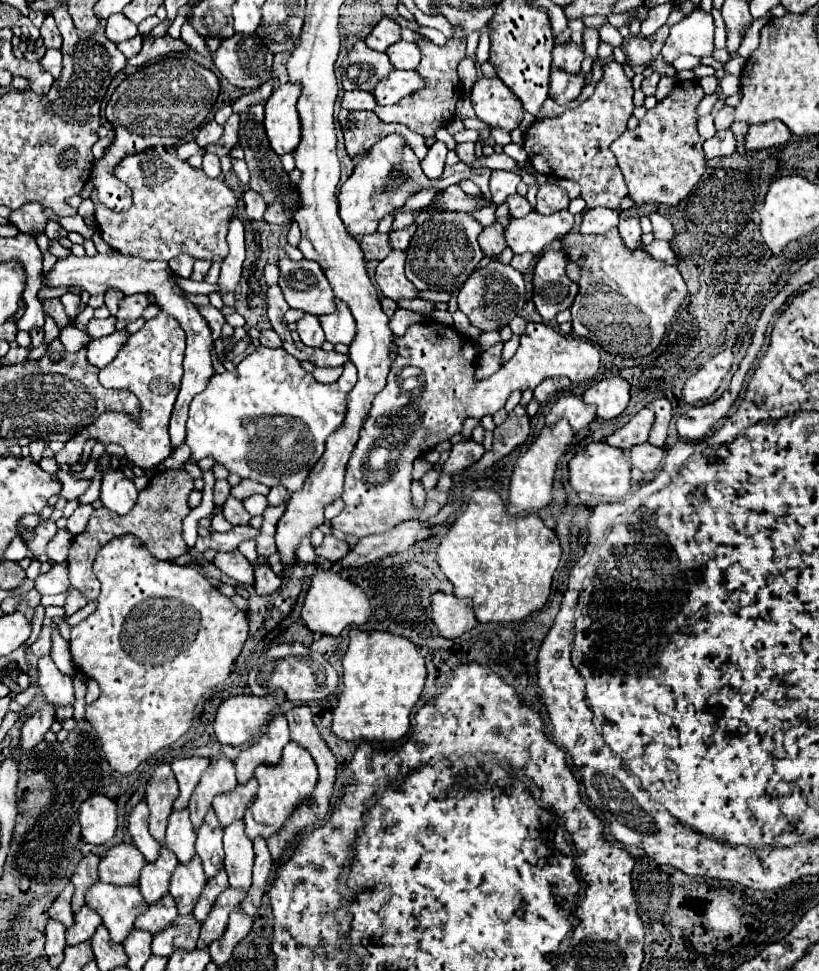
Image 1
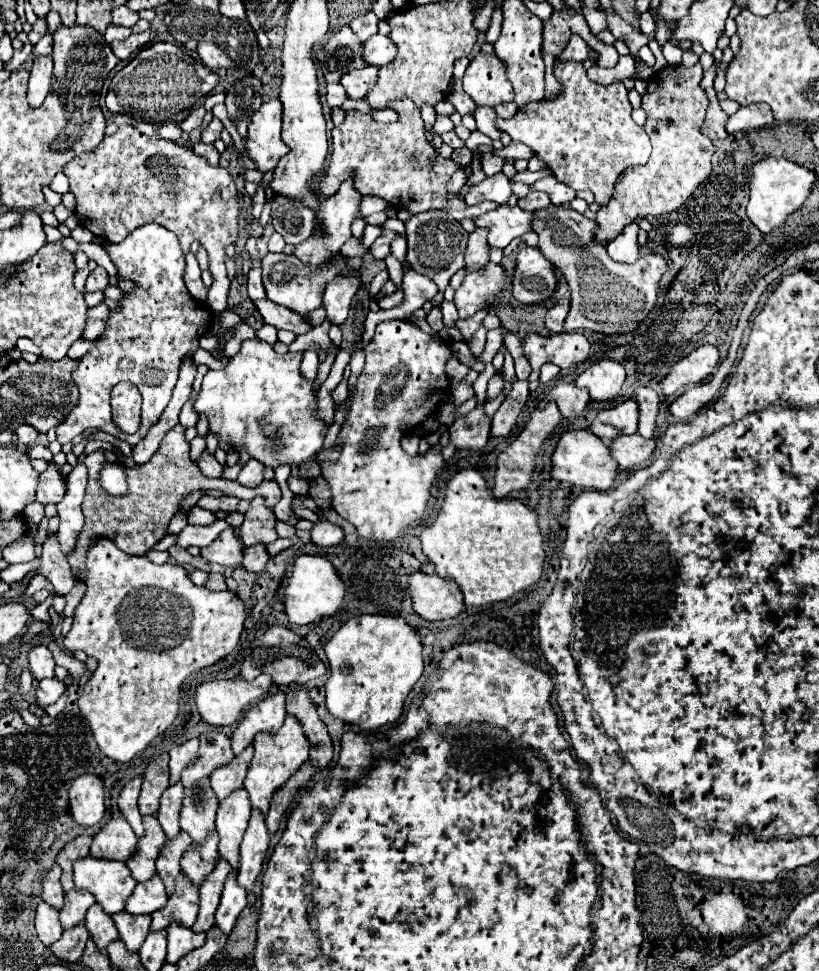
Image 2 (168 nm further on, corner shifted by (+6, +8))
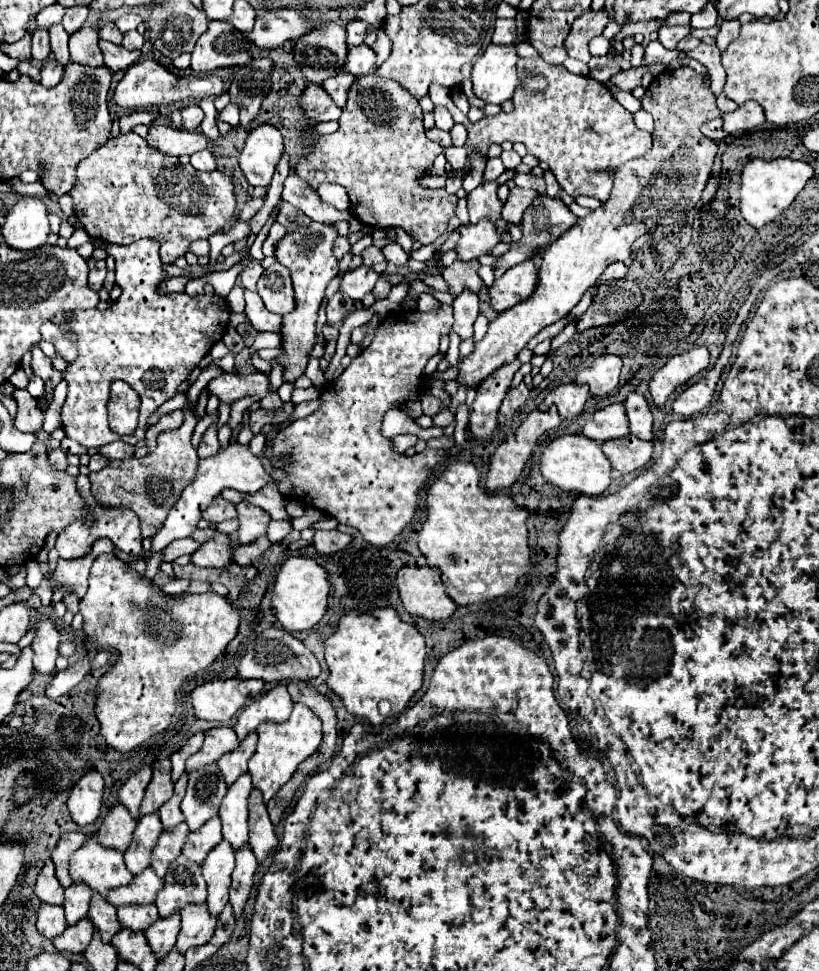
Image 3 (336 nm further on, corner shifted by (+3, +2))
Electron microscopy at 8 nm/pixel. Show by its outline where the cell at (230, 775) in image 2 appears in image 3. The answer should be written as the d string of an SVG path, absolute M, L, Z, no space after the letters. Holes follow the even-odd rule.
M252 732L252 734L248 734L248 738L244 738L244 742L238 744L236 750L232 750L232 754L224 754L224 758L220 758L218 766L226 778L226 784L232 784L240 774L244 774L248 770L246 764L256 750L256 742L258 742L258 734Z

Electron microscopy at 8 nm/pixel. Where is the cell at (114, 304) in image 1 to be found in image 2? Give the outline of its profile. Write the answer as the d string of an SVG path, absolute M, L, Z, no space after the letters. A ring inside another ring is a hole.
M97 266L97 268L89 274L87 284L85 284L85 290L87 290L87 292L103 292L107 286L109 286L109 276L107 276L105 268Z

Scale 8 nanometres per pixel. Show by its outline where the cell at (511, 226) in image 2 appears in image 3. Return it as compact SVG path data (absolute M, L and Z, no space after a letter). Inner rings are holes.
M480 220L478 224L458 226L460 240L454 246L456 260L474 260L486 254L492 246L500 242L500 236L506 232L506 220Z

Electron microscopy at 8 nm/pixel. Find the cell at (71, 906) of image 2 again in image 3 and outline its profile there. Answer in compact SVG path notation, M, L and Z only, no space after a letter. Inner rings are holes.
M72 882L72 886L66 890L66 900L64 900L64 910L66 910L66 922L76 924L80 918L88 914L88 904L90 904L92 890L84 886L84 882Z

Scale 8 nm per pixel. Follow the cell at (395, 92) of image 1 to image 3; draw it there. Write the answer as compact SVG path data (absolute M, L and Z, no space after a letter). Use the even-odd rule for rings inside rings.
M336 74L336 78L328 78L328 82L324 82L324 92L330 94L330 98L336 102L336 106L344 106L346 104L346 92L352 86L354 76L352 74Z

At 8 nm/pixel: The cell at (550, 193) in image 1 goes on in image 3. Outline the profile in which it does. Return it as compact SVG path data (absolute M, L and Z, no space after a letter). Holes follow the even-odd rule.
M518 186L512 188L510 194L508 194L508 200L506 200L506 204L504 204L504 214L502 214L502 218L508 220L508 222L518 224L518 222L522 220L524 210L532 204L532 200L534 200L536 196L538 196L538 194L532 192L532 190L524 190L524 188L518 188Z

